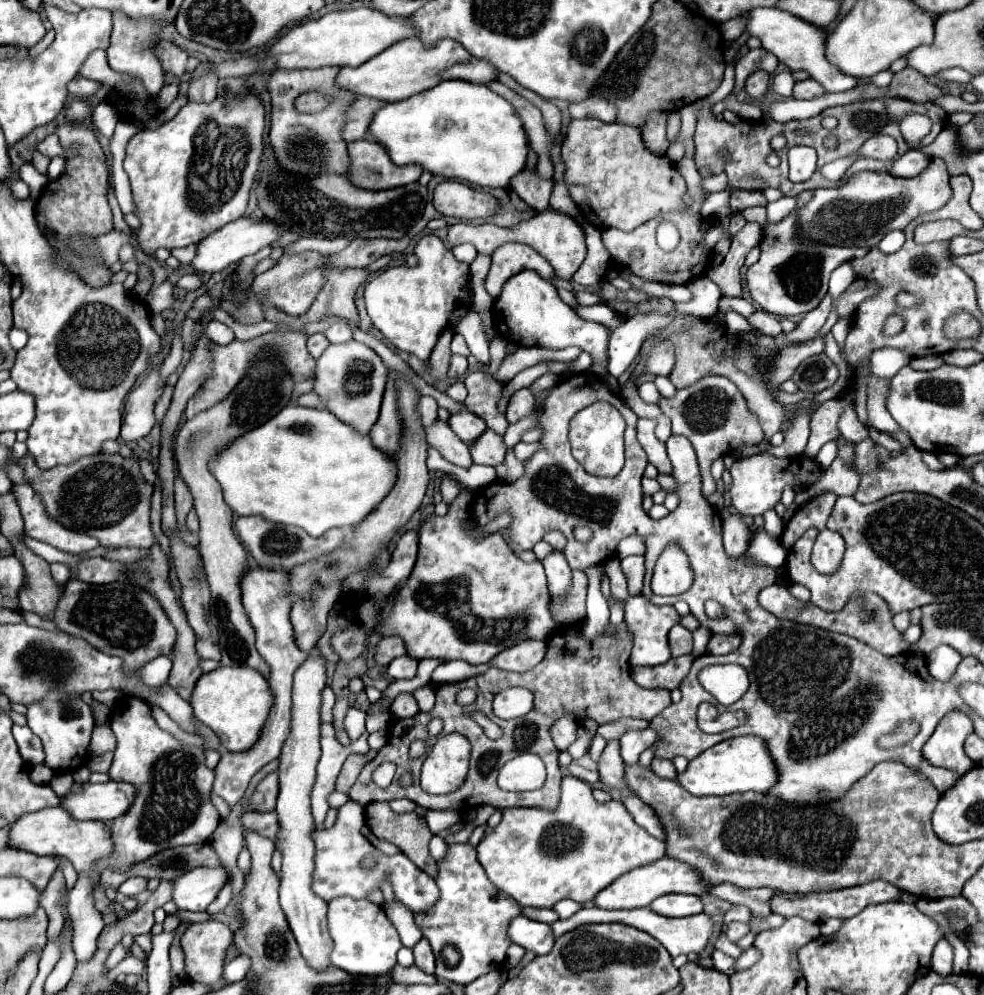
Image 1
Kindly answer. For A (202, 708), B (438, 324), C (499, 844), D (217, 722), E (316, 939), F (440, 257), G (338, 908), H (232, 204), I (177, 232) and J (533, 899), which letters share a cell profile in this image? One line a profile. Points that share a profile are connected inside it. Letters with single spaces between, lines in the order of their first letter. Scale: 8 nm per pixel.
A D
B F
C J
E
G
H I

